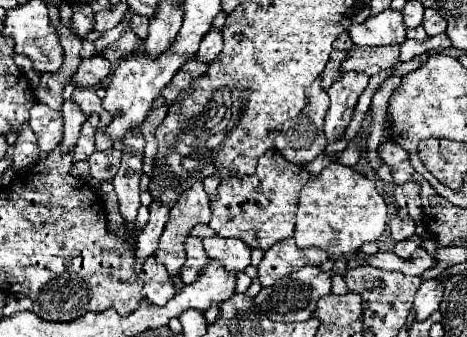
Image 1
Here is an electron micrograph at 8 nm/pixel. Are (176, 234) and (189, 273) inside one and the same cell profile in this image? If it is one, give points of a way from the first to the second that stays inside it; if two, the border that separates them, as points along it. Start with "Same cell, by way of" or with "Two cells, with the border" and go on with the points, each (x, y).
Two cells, with the border (179, 277), (186, 259), (183, 247), (184, 240), (190, 235)

